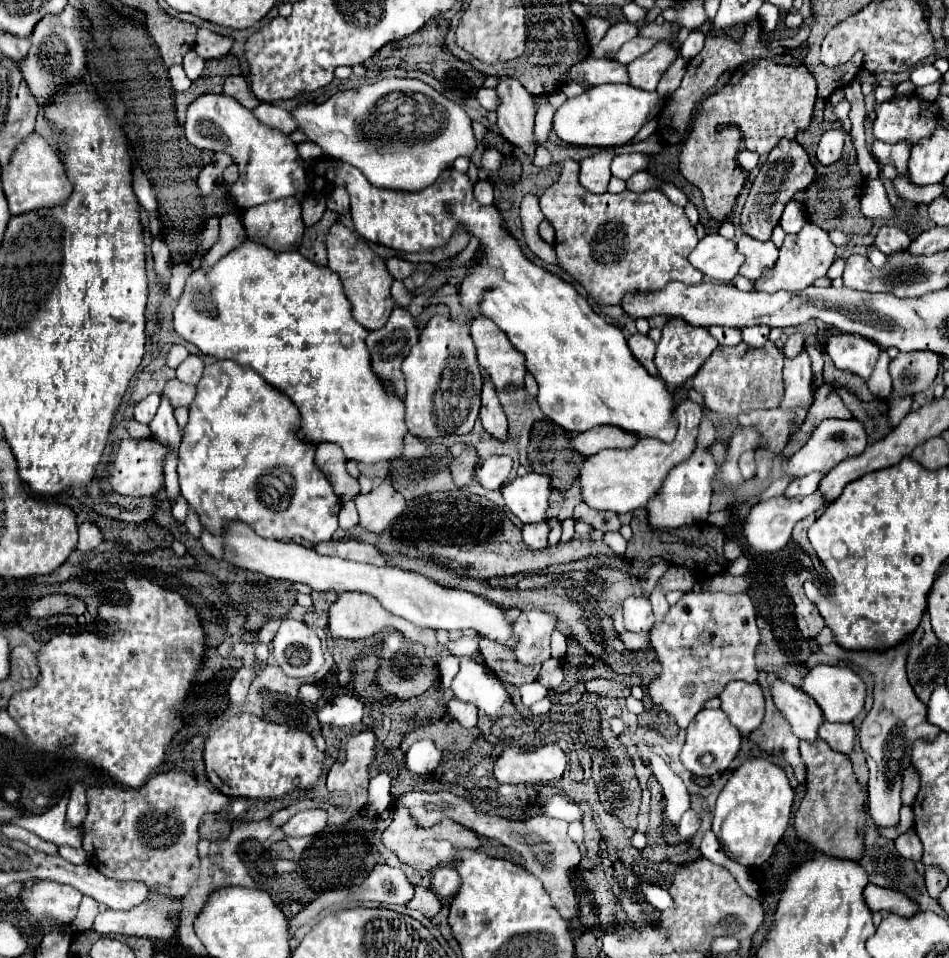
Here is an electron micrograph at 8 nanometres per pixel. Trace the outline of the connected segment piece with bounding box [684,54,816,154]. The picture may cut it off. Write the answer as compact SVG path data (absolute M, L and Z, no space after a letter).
M790 54L750 60L734 70L726 86L708 96L706 102L700 102L700 106L708 106L708 122L706 118L696 116L684 142L692 142L692 138L696 138L696 126L738 126L748 150L768 154L782 138L792 140L798 130L808 128L814 102L816 80L800 60Z

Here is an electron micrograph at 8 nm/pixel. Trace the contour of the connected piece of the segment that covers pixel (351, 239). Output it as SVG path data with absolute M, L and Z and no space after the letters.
M342 222L330 226L326 236L326 250L328 250L328 268L340 276L344 284L344 292L352 304L354 320L362 324L366 330L378 330L380 326L384 326L390 312L394 310L394 302L390 298L392 276L386 268L384 258L378 256L366 240L358 238Z

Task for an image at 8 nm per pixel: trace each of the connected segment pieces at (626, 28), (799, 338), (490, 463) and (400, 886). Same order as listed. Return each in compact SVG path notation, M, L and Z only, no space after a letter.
M618 22L618 24L614 24L608 30L608 34L602 38L602 42L592 48L592 56L594 58L602 58L608 52L616 52L624 42L632 40L634 36L638 36L638 26L636 24L632 24L632 22Z
M794 332L794 334L790 334L788 340L784 342L782 352L784 352L784 356L794 358L796 354L802 352L802 348L804 348L804 334L802 334L802 332Z
M508 456L480 458L480 462L476 464L476 480L488 490L496 490L504 486L506 480L510 478L510 468L512 462Z
M378 864L368 878L350 890L348 900L374 900L382 904L408 904L414 896L414 886L400 868Z

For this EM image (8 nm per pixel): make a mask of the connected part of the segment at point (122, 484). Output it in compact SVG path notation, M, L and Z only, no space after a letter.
M124 438L110 466L110 484L114 492L124 496L158 496L164 490L164 458L170 454L168 446L156 442L156 438Z

